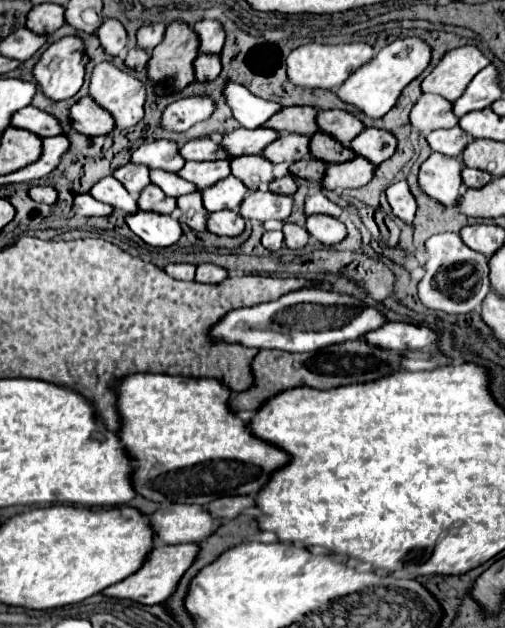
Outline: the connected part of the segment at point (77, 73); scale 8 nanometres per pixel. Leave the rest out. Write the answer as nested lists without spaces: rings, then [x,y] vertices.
[[[71,35],[49,45],[35,65],[33,75],[39,89],[49,99],[69,99],[73,97],[85,79],[85,43],[81,37]]]

